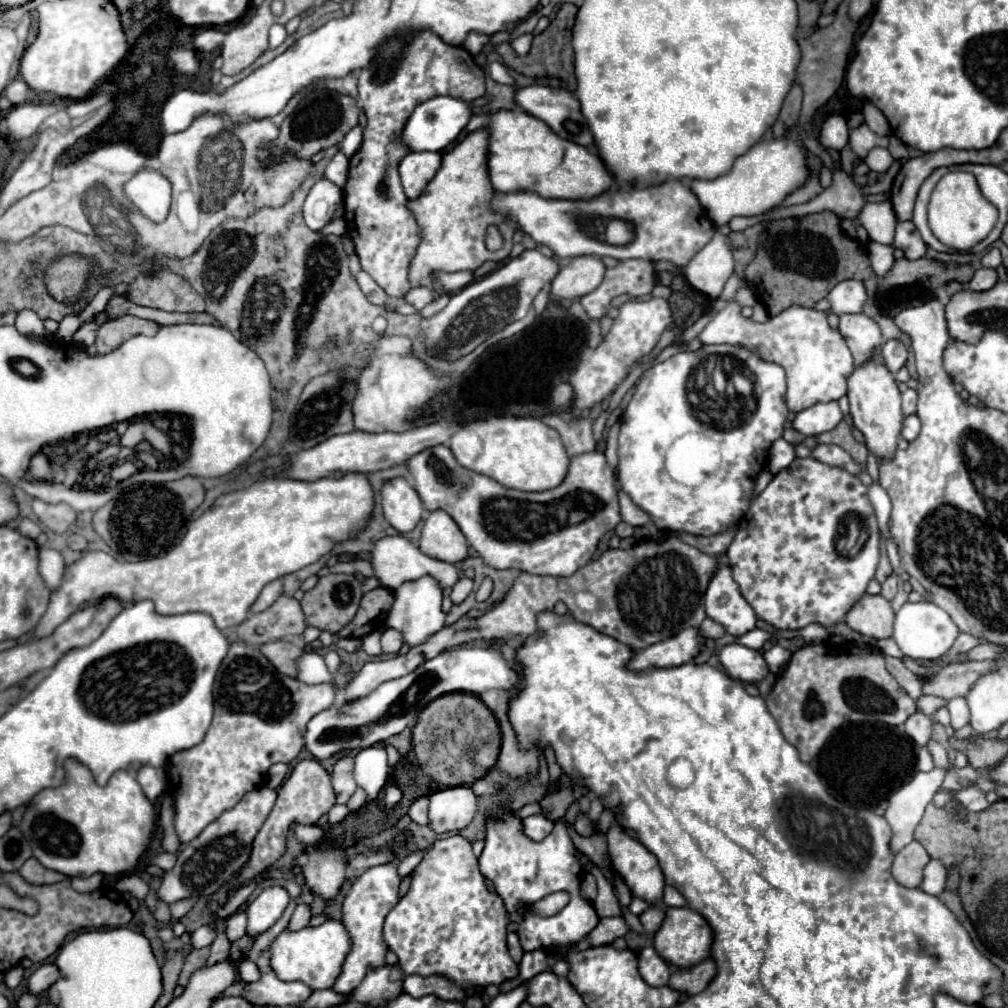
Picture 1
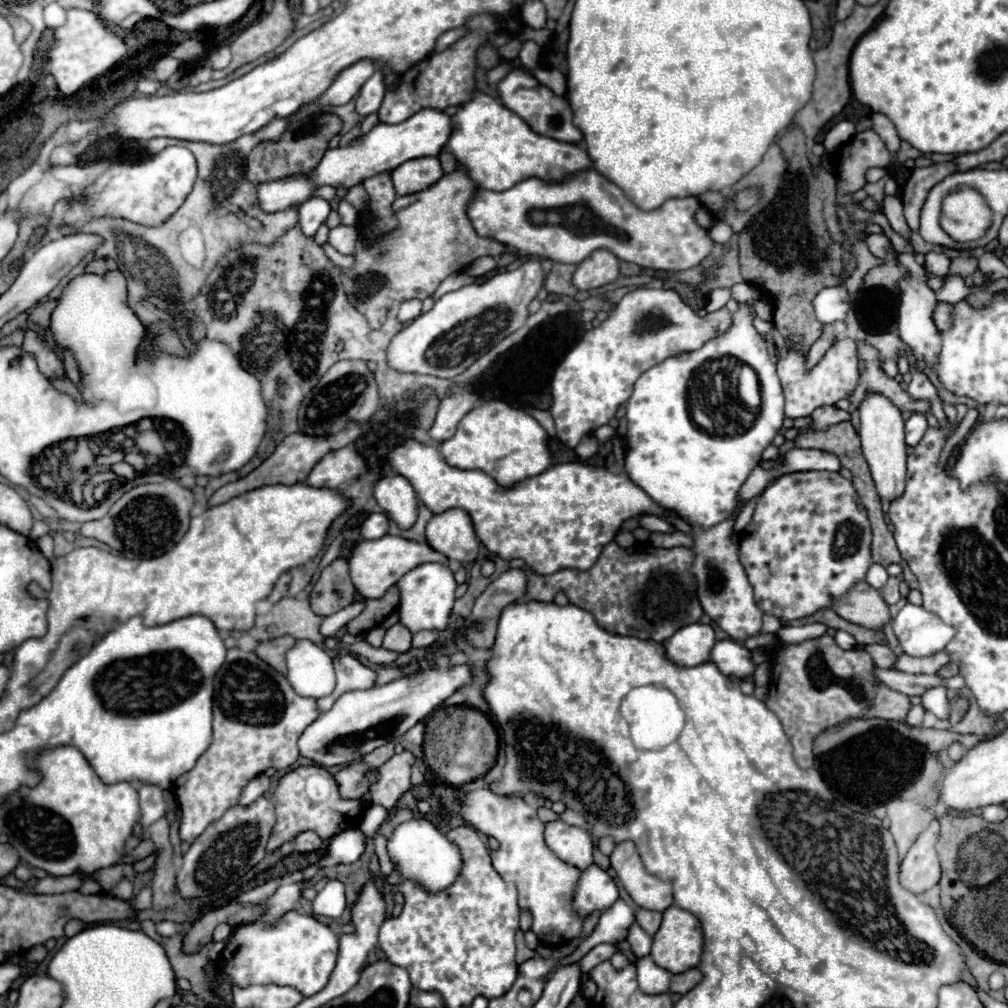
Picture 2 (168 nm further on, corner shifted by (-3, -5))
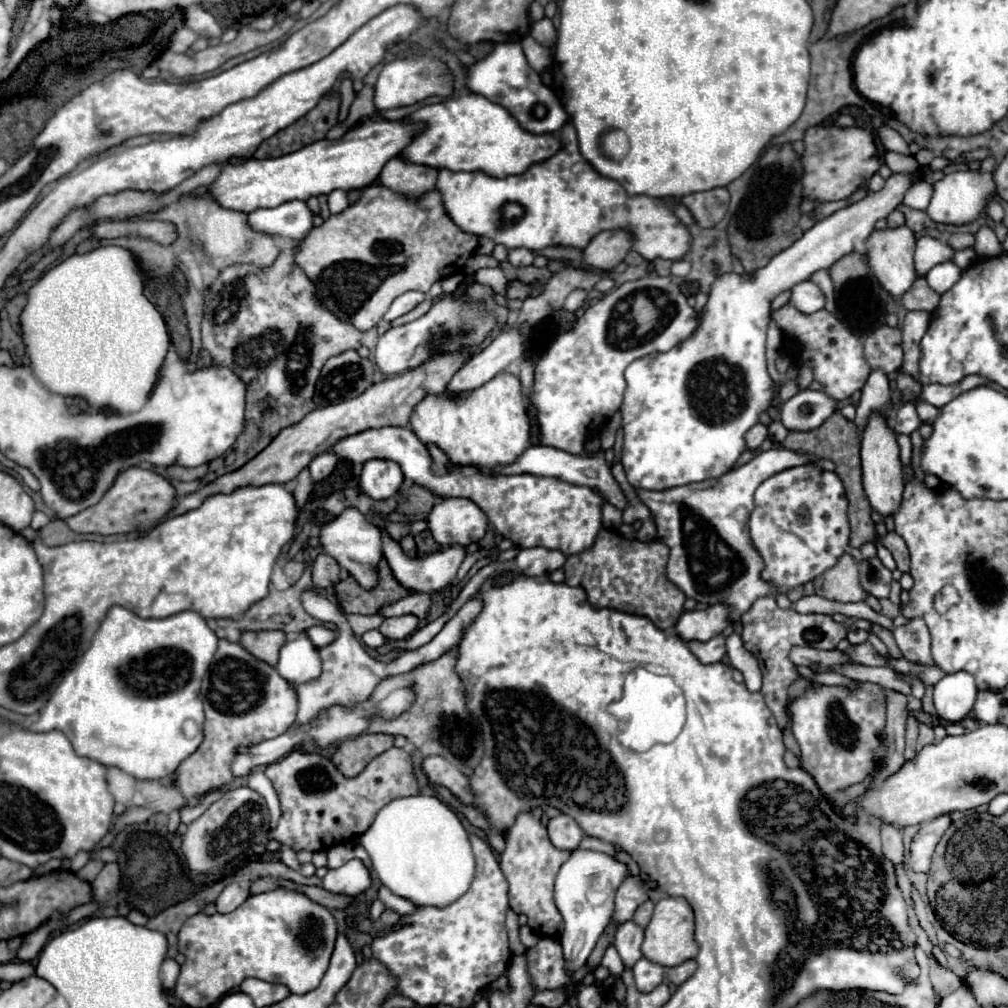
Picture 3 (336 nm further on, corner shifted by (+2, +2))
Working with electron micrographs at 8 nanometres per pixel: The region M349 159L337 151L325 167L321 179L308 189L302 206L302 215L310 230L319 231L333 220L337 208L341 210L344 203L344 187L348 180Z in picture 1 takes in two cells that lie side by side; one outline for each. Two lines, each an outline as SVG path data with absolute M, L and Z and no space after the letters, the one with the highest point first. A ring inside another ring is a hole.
M337 151L325 167L322 177L327 178L327 180L330 180L341 188L341 191L344 191L345 183L348 180L348 170L349 159L347 159L347 156L343 152Z
M321 177L308 189L302 206L302 215L310 230L319 231L333 220L337 208L341 210L344 203L344 191L327 178Z

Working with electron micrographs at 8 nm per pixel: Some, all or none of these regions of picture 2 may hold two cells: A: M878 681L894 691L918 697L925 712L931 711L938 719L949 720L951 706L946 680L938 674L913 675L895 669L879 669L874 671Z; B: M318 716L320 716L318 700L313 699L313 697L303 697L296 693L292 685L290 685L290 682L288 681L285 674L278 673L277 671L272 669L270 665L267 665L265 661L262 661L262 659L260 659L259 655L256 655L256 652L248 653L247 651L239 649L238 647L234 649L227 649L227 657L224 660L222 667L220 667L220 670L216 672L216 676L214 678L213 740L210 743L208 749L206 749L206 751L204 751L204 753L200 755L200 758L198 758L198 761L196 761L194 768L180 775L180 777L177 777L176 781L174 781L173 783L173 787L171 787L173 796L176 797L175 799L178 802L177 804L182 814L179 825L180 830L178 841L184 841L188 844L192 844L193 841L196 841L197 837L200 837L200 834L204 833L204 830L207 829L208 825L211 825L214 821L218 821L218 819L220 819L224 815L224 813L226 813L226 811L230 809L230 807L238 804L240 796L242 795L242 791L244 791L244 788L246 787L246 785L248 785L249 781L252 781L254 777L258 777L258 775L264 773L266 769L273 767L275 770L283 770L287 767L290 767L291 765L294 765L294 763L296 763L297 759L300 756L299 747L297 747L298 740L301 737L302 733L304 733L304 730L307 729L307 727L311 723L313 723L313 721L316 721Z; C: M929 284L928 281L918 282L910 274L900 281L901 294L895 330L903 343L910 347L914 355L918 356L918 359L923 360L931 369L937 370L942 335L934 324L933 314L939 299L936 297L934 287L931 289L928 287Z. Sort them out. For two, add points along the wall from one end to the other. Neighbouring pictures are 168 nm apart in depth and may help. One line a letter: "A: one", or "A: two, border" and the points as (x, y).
A: two, border (944, 685), (940, 684), (929, 688), (920, 698)
B: one
C: one

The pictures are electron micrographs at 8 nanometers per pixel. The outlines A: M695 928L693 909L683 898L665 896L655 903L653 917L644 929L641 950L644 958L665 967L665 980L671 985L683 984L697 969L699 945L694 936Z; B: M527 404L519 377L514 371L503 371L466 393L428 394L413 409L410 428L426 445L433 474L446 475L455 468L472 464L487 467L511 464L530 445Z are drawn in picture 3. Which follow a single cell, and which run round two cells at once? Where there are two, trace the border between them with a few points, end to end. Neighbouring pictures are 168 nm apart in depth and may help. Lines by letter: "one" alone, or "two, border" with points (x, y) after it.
A: two, border (695, 959), (687, 959), (665, 968)
B: two, border (425, 444), (436, 444), (452, 461), (462, 465)

